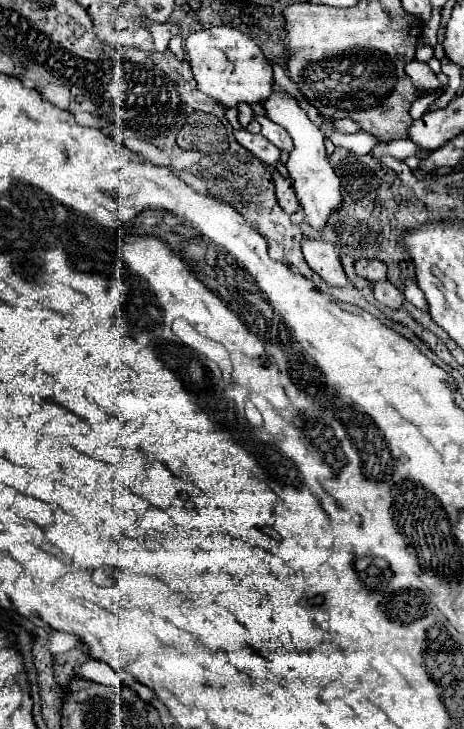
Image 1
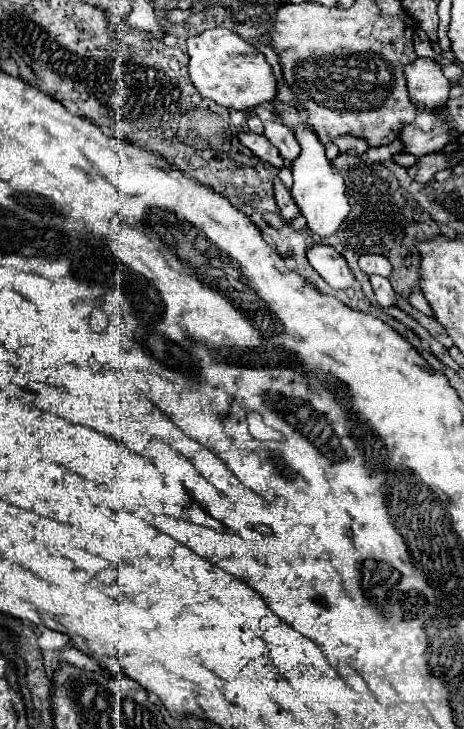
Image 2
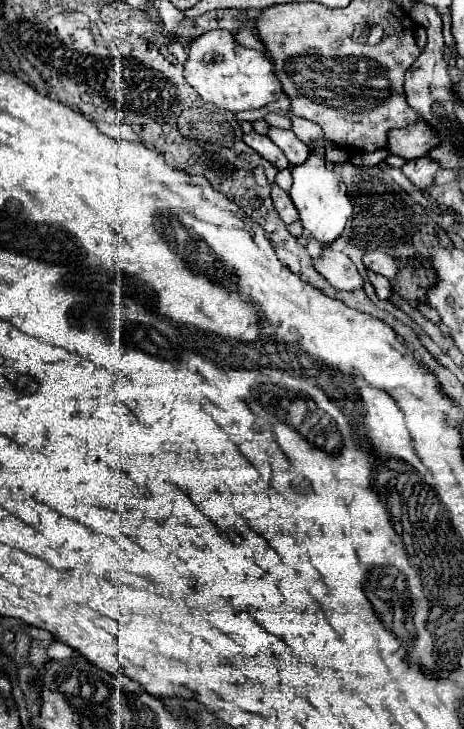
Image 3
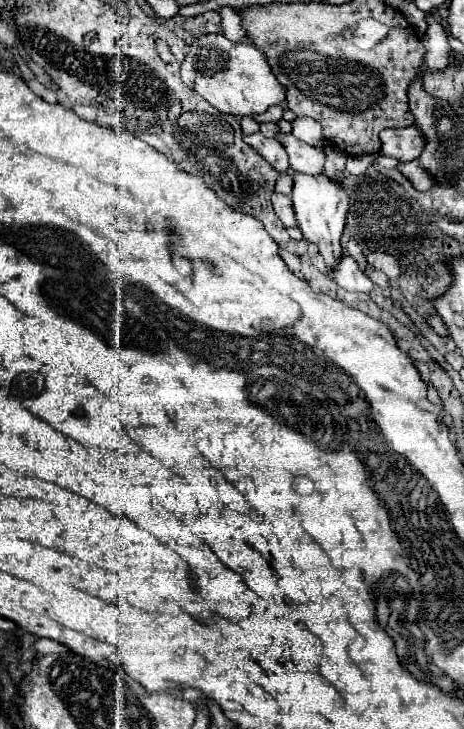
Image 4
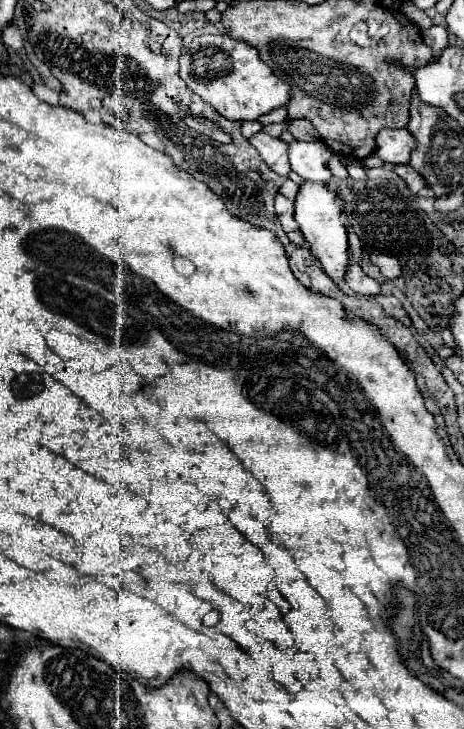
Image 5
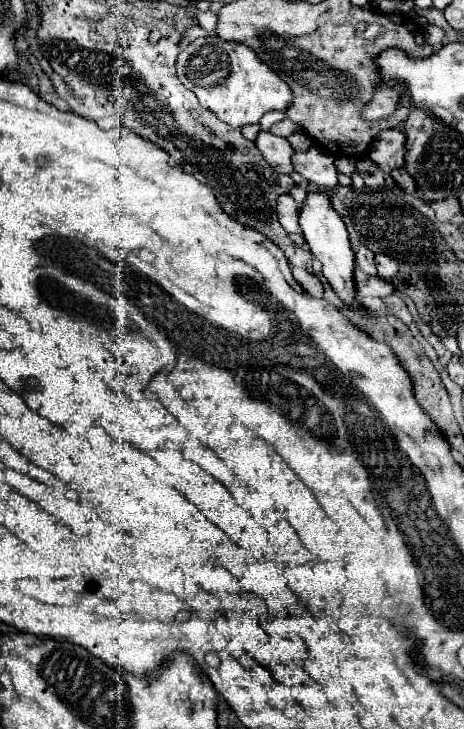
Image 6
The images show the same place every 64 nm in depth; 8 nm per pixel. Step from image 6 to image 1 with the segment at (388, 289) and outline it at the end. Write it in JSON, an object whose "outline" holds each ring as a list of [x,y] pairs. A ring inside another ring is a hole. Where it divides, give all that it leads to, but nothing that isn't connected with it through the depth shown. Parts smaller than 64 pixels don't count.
{"outline":[[[304,238],[302,252],[304,252],[304,258],[306,258],[308,266],[316,274],[320,274],[322,280],[326,280],[332,286],[348,284],[348,278],[344,274],[342,262],[340,262],[340,254],[336,252],[336,248],[332,244],[322,242],[322,240]]]}

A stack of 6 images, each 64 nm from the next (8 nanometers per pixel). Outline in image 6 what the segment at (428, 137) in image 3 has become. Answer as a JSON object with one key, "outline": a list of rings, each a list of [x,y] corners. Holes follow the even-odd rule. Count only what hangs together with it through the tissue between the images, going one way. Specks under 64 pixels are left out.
{"outline":[[[382,130],[382,134],[378,134],[378,138],[374,140],[374,144],[368,150],[368,158],[378,164],[378,168],[382,170],[394,170],[394,168],[402,168],[404,166],[404,142],[406,142],[406,134],[400,130]]]}

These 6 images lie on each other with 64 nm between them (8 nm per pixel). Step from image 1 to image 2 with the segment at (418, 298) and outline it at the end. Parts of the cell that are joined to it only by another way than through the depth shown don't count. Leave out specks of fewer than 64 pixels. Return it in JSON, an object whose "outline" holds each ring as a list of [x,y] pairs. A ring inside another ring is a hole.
{"outline":[[[414,292],[412,296],[410,296],[410,304],[416,308],[416,310],[420,310],[420,312],[424,312],[426,316],[434,316],[434,310],[430,308],[430,304],[426,302],[426,298],[422,296],[422,292]]]}

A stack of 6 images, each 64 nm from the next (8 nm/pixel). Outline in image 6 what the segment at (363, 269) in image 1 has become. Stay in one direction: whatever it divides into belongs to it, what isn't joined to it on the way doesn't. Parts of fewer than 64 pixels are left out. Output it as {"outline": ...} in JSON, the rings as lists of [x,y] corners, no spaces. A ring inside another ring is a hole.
{"outline":[[[378,254],[378,256],[376,256],[376,268],[378,268],[378,274],[380,274],[382,278],[386,278],[386,280],[390,280],[390,278],[398,272],[396,260],[392,260],[392,258],[386,256],[386,254]]]}

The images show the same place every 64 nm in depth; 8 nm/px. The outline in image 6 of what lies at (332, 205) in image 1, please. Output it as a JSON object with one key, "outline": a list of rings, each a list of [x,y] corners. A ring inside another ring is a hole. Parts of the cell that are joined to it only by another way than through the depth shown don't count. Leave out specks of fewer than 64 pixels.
{"outline":[[[322,190],[308,194],[308,200],[306,200],[306,204],[302,206],[302,212],[300,212],[300,228],[302,228],[302,234],[308,242],[308,246],[310,246],[310,252],[316,256],[318,262],[322,262],[322,274],[330,282],[330,286],[338,294],[338,298],[350,310],[366,312],[366,308],[358,300],[358,290],[354,286],[354,250],[350,248],[344,220],[330,206],[330,202],[328,202],[328,198]]]}

